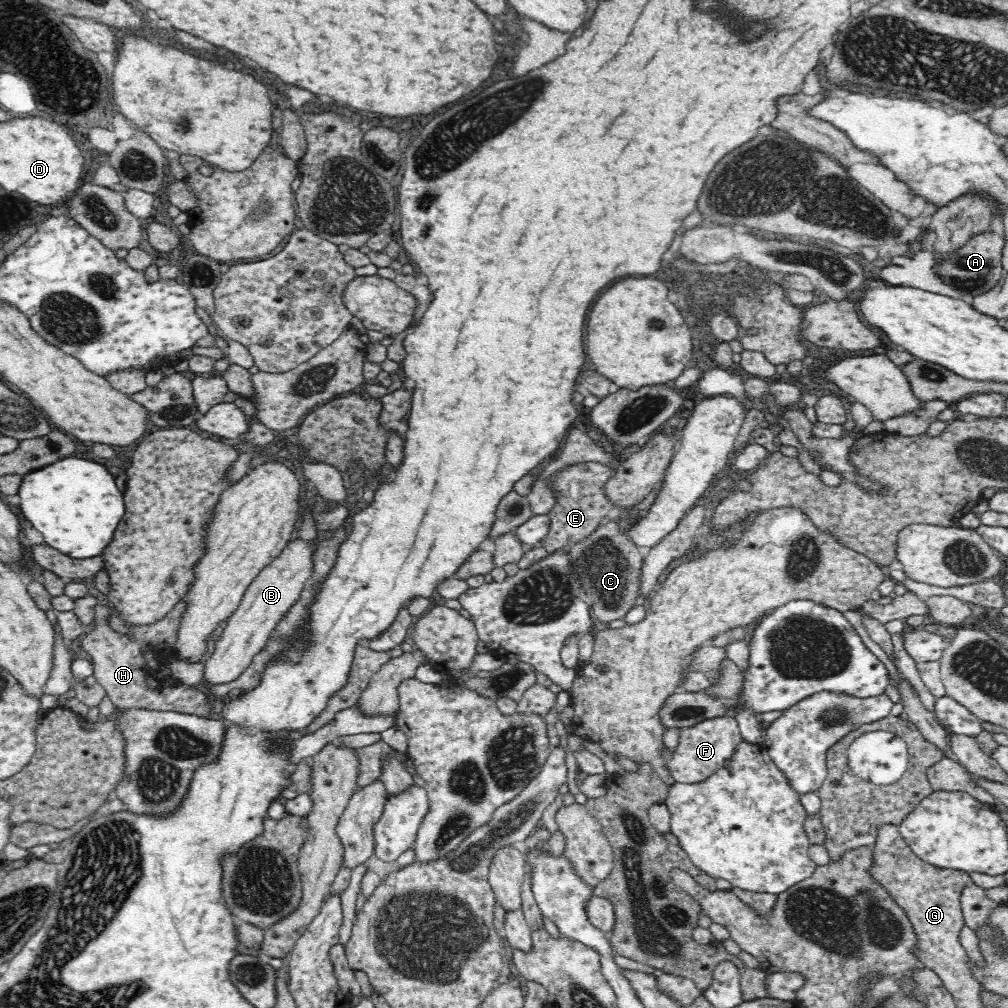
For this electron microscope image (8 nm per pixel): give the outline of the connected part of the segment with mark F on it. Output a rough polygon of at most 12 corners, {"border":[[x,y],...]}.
{"border":[[726,714],[682,727],[661,746],[674,783],[698,784],[726,767],[742,741]]}

